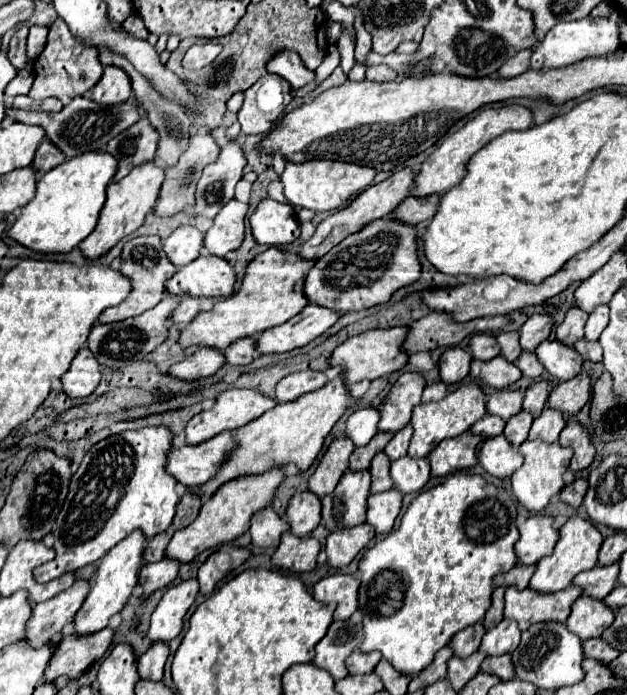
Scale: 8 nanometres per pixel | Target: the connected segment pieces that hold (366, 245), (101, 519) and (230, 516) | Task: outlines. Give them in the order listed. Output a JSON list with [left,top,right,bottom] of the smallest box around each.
[[303,217,421,315],[33,427,179,583],[165,467,285,563]]

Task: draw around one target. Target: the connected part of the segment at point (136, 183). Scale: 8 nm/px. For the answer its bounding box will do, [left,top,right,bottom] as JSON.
[81,161,165,259]

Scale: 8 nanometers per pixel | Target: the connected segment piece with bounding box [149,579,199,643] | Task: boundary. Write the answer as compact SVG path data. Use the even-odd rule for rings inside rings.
M197 579L181 581L175 587L169 587L159 605L151 615L149 639L151 641L165 641L169 643L175 639L183 629L183 617L187 615L189 607L197 597Z

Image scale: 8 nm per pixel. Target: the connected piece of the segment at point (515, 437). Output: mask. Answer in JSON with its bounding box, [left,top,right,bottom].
[503,411,533,447]

